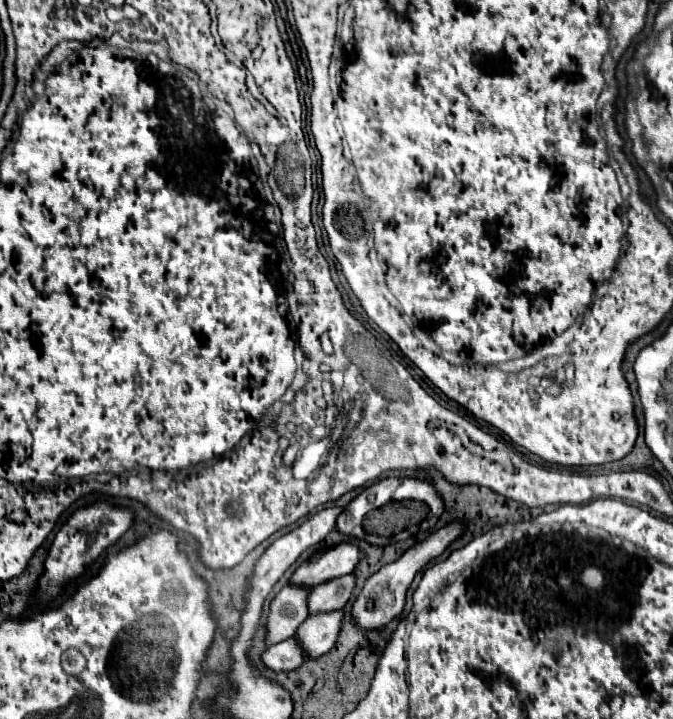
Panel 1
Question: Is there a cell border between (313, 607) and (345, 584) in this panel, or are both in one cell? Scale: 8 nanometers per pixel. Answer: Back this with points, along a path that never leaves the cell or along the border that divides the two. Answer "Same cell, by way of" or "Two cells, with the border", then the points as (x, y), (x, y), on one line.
Same cell, by way of (329, 592)

